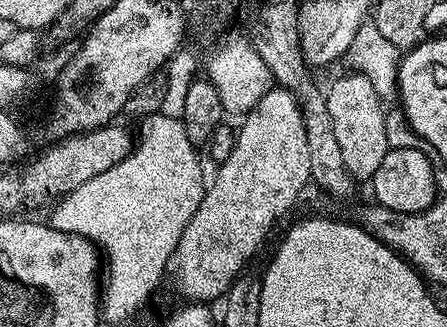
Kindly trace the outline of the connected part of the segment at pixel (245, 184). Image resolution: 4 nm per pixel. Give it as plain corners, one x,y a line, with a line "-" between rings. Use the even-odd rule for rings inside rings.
273,88
266,92
254,108
243,115
244,123
236,130
234,152
225,162
219,163
216,179
211,179
202,200
166,267
167,277
172,277
178,293
192,304
208,304
211,298
224,296
228,287
238,278
248,260
264,242
264,237
272,230
272,225
280,218
283,210
288,210
300,198
300,193
310,186
310,151
306,141
306,124
302,124
300,103
290,91

